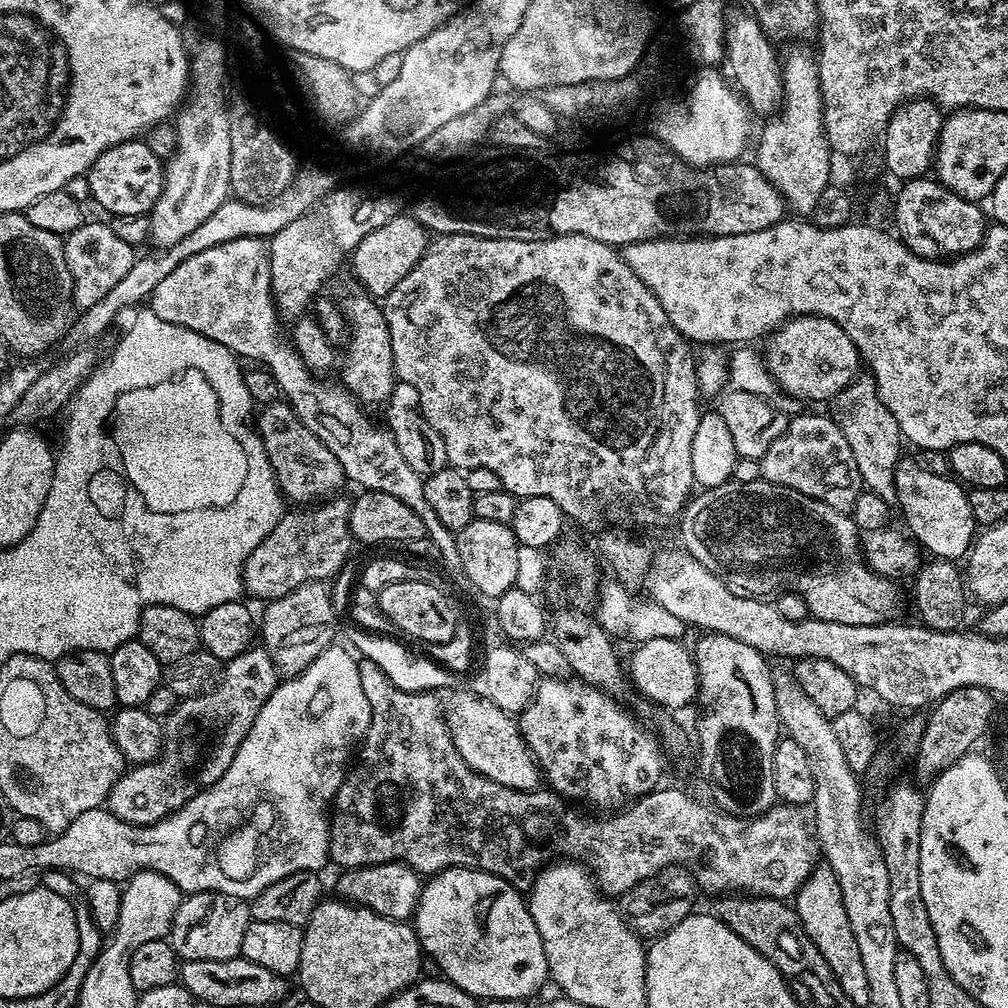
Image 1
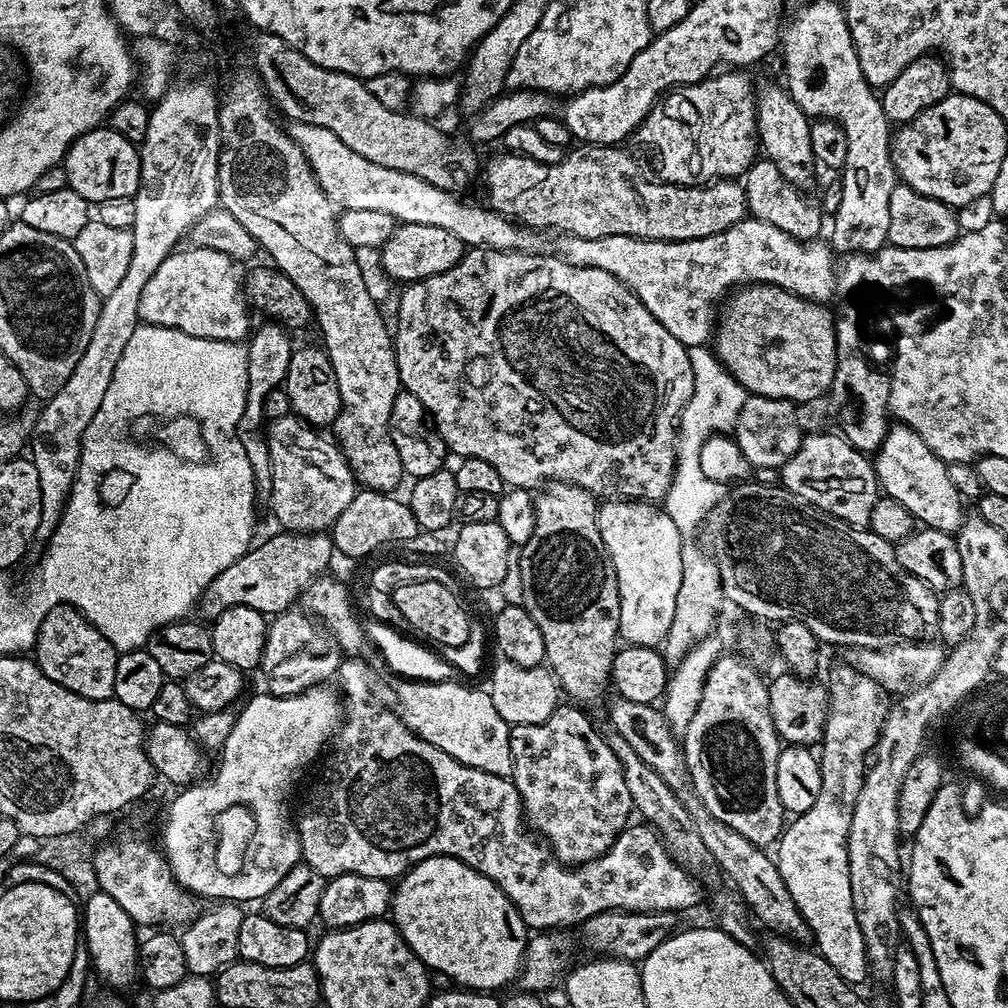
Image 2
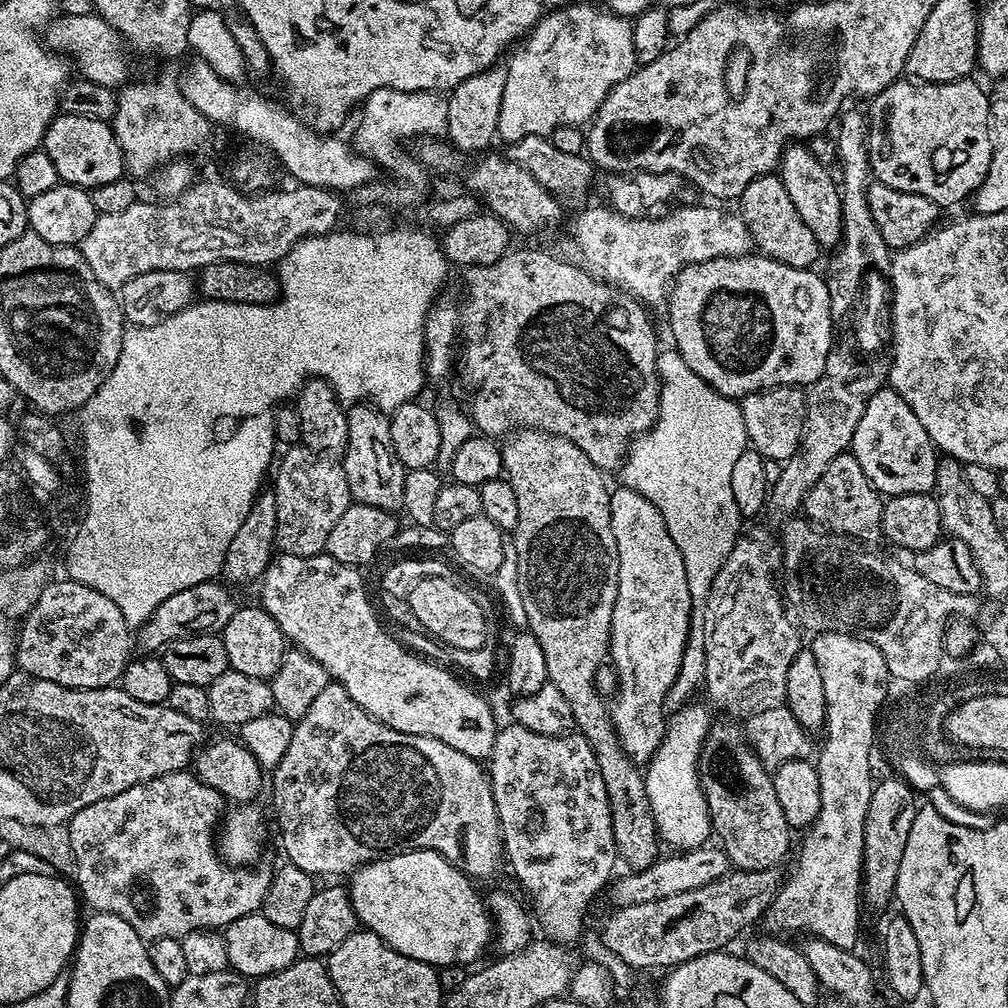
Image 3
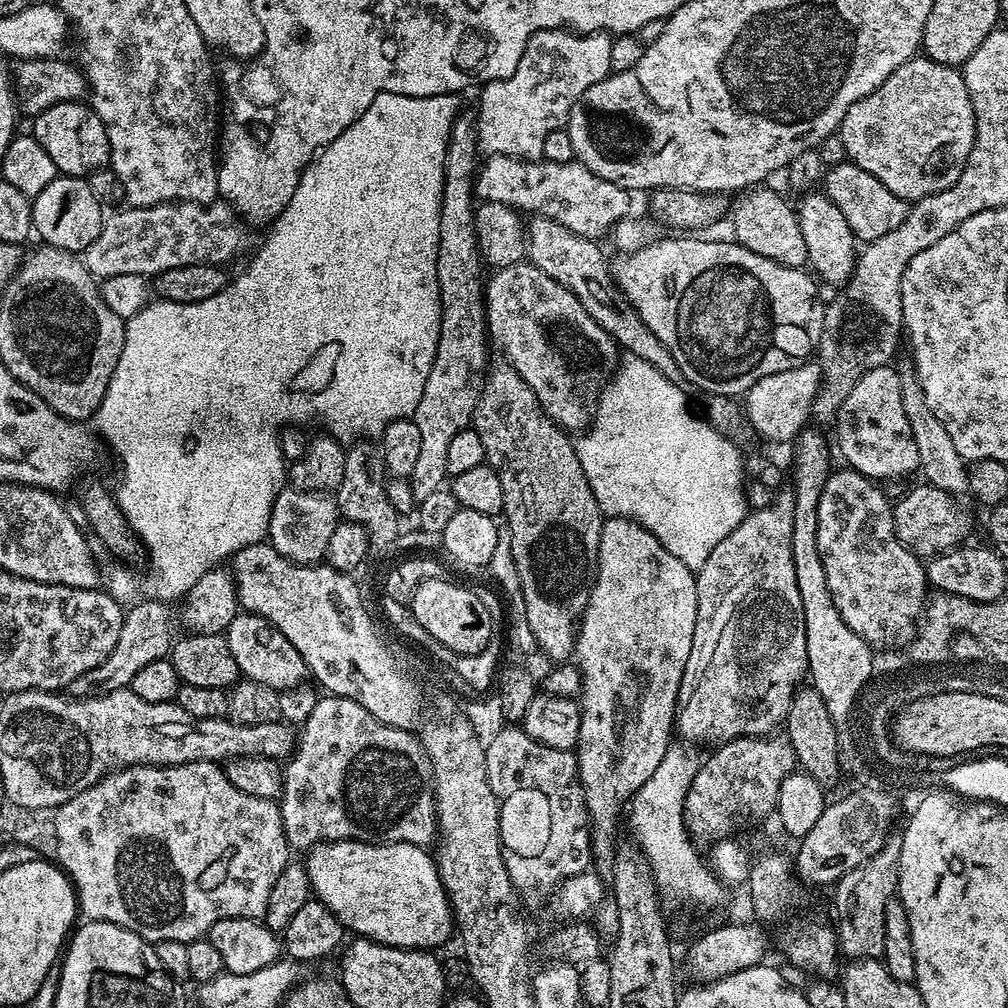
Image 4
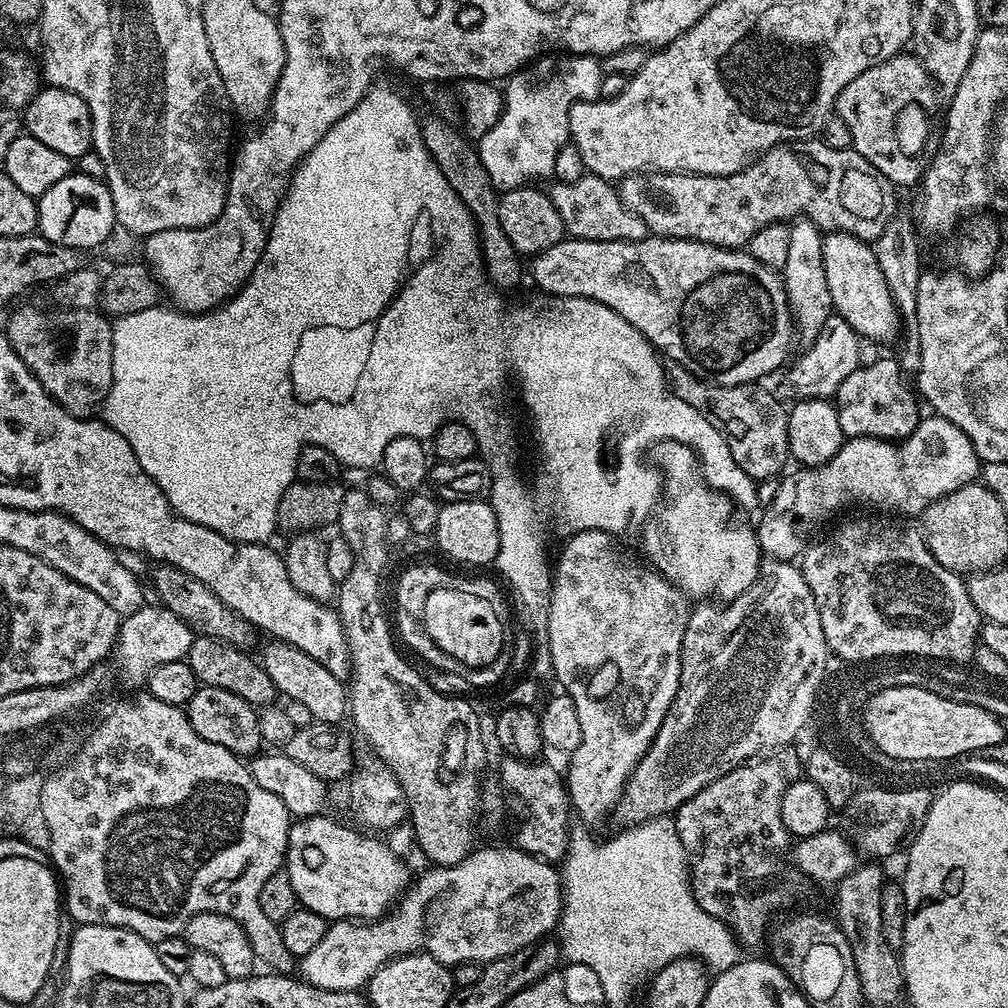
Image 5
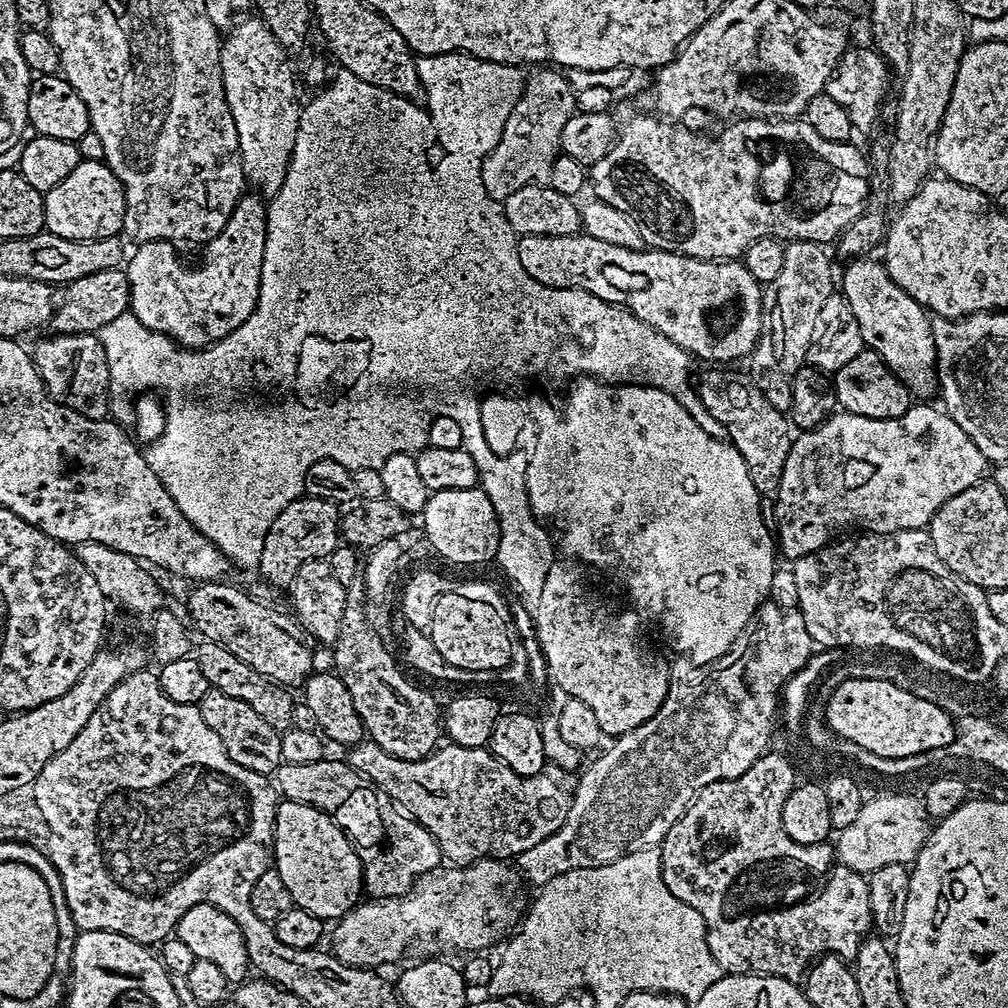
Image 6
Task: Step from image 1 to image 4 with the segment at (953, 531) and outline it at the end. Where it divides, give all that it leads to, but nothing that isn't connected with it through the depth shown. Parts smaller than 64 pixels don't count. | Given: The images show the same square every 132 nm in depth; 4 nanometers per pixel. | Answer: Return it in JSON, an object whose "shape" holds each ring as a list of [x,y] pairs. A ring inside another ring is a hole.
{"shape":[[[892,366],[875,368],[846,394],[846,402],[840,407],[840,415],[834,421],[836,444],[845,456],[847,467],[860,472],[873,482],[900,480],[919,469],[918,446],[914,446],[914,434],[910,430],[910,418],[906,418],[906,406],[902,406],[900,378]]]}

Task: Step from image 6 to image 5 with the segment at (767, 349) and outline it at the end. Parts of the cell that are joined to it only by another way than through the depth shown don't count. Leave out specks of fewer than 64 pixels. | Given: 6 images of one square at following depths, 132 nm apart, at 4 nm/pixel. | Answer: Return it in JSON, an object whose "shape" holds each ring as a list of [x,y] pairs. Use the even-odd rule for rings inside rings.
{"shape":[[[797,218],[790,224],[790,254],[782,269],[784,292],[788,295],[788,307],[798,325],[798,336],[810,342],[822,330],[832,308],[830,286],[826,282],[826,266],[822,266],[822,246],[825,233],[807,218]]]}

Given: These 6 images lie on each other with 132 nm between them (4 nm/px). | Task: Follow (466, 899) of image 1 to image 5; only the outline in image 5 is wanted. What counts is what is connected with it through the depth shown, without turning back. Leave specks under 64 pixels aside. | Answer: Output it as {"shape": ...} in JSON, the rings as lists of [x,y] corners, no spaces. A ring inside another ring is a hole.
{"shape":[[[321,814],[297,819],[288,832],[286,871],[290,883],[294,885],[297,901],[303,907],[314,910],[314,914],[322,914],[329,922],[378,920],[400,900],[410,884],[407,866],[382,841],[371,840],[368,837],[371,835],[352,828],[343,828],[338,821],[331,820],[328,814]]]}

